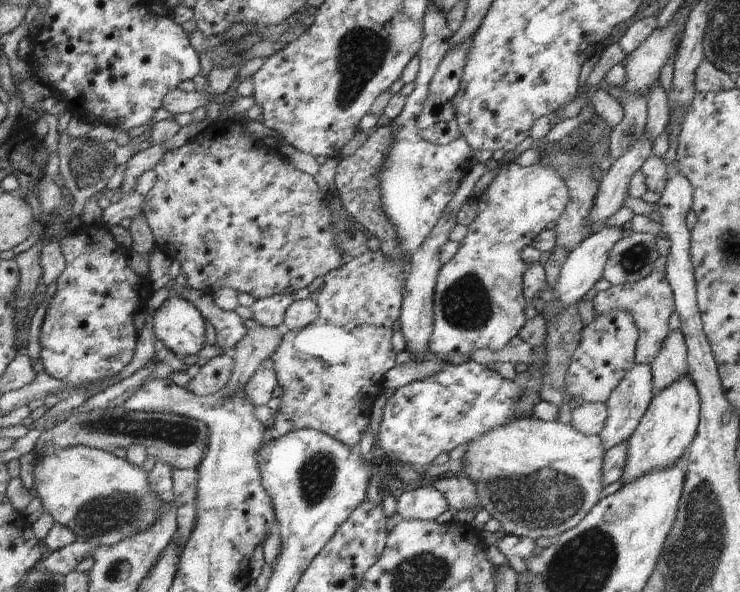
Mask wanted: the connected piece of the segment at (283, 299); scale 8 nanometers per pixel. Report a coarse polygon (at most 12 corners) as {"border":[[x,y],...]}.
{"border":[[291,293],[257,299],[252,319],[263,327],[284,324]]}

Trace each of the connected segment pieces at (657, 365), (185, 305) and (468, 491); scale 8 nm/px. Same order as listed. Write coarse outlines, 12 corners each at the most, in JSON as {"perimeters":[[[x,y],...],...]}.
{"perimeters":[[[670,330],[650,363],[654,395],[686,376],[686,347]],[[179,294],[155,312],[156,339],[177,356],[206,346],[204,314]],[[440,476],[434,486],[455,511],[482,506],[475,482]]]}

